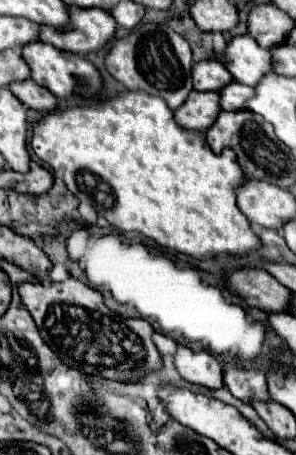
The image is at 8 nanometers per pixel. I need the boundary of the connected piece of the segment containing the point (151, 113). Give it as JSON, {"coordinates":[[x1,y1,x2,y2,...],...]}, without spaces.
{"coordinates":[[120,90,114,98,90,106,56,108,34,124,30,144,42,162,50,164,52,170,62,170,66,188,80,202,92,202,98,214,116,230,140,232,166,248,194,258,208,254,244,254,260,246,258,236,250,230,248,218,236,206,234,190,244,180,244,174,234,150,228,148,220,156,214,154,204,134,180,128,174,122,172,110,158,96,142,90]]}

